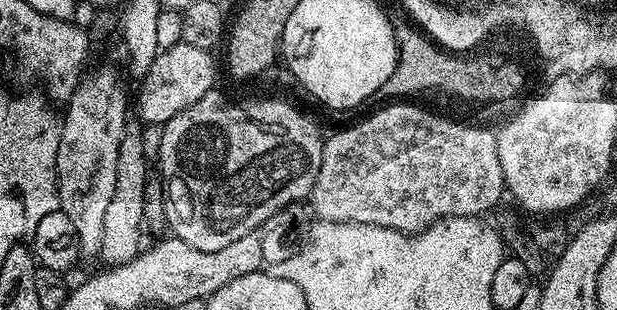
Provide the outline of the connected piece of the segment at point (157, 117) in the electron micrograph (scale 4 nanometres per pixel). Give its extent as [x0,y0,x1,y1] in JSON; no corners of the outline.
[137,43,217,127]

